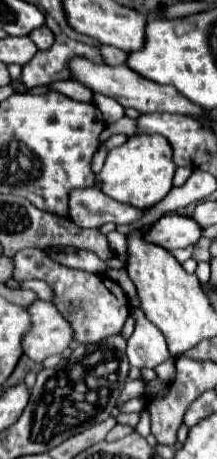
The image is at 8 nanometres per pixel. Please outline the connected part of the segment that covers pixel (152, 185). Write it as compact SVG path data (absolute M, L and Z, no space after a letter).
M136 134L130 136L128 142L124 142L122 146L110 150L104 168L98 174L98 182L100 190L112 200L120 204L130 204L138 210L146 210L158 204L170 192L174 168L176 164L172 162L172 148L164 136Z

